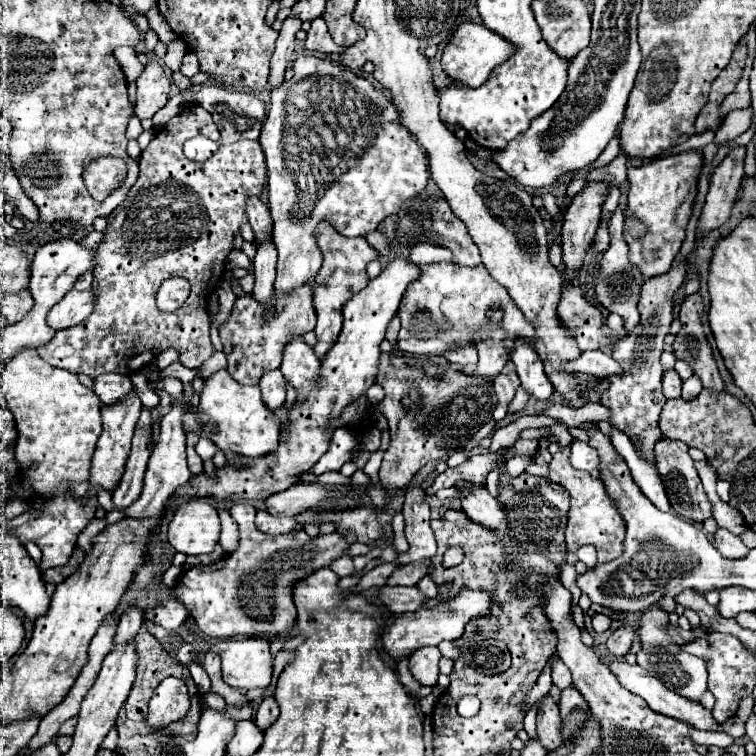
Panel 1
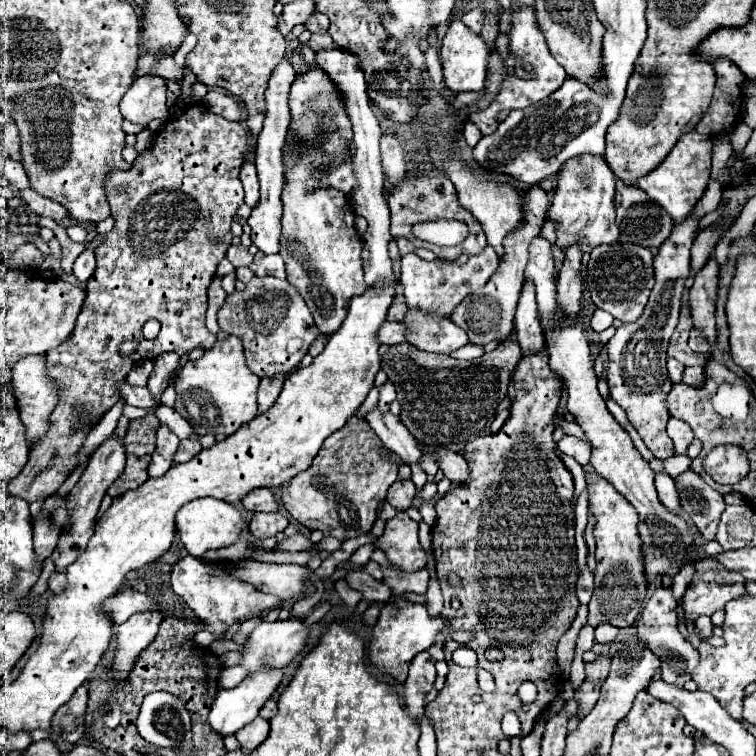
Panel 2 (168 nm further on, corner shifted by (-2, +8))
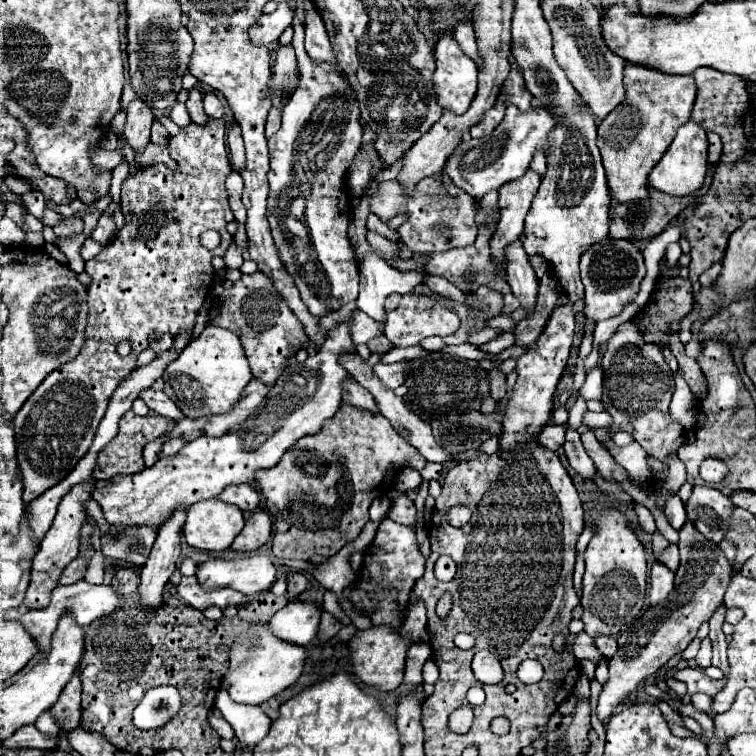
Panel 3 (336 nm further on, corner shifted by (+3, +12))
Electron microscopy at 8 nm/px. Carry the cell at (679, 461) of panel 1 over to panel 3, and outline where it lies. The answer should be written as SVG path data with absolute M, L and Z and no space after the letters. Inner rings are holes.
M693 486L689 500L685 502L687 518L695 528L711 542L721 542L727 530L727 520L733 512L731 500L711 486Z

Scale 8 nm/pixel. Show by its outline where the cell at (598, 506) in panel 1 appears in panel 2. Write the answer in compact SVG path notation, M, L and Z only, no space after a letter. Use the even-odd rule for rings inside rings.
M596 472L586 474L586 490L590 494L590 510L596 516L594 538L596 538L596 570L594 570L594 594L590 600L588 624L596 628L598 624L612 624L616 628L634 626L646 600L648 580L644 576L644 558L642 544L638 534L638 512L632 504L616 492L616 488L600 478ZM630 574L632 582L624 582L624 576Z

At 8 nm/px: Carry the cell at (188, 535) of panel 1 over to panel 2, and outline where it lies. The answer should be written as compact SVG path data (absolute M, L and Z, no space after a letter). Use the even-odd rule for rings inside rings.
M198 498L198 500L188 502L184 508L180 508L180 512L176 516L176 528L178 528L178 534L180 534L182 544L186 546L188 554L196 556L196 558L200 558L208 550L232 546L238 540L250 542L248 524L244 522L238 508L224 500L218 500L218 498Z

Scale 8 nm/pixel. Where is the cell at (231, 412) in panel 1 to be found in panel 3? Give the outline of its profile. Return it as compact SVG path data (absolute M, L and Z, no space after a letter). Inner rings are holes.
M207 326L199 338L189 342L185 350L165 368L165 394L179 406L187 418L211 414L227 414L241 400L241 392L253 378L239 336L231 330Z

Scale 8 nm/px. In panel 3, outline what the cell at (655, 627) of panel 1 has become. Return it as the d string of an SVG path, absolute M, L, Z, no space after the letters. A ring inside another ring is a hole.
M655 562L651 568L651 582L649 582L649 602L651 606L665 602L669 592L673 590L673 572L665 564Z

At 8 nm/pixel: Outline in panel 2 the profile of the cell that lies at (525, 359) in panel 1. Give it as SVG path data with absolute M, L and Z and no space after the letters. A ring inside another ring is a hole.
M524 280L524 288L520 292L518 308L516 308L516 338L524 354L534 354L544 348L544 330L540 328L540 316L536 316L536 292L532 292L532 284Z

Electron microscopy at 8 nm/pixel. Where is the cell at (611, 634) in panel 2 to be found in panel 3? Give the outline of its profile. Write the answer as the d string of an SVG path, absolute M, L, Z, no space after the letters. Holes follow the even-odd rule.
M597 636L597 638L593 638L593 642L603 656L611 658L617 652L617 640L613 636Z

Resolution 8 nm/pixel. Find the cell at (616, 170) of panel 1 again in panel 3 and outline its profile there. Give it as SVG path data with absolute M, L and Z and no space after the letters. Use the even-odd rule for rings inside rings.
M649 190L649 196L643 200L635 200L629 204L619 204L617 200L611 200L609 208L609 236L611 238L627 238L637 242L641 248L657 234L665 230L689 204L695 204L698 198L693 196L675 197L661 194L659 190Z

